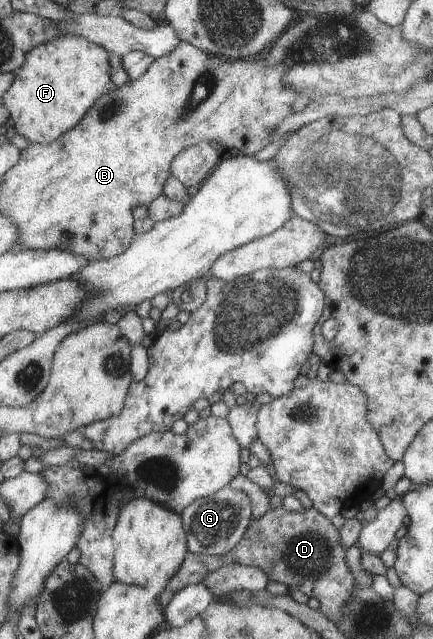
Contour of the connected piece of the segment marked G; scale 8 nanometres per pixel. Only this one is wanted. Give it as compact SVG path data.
M230 485L219 488L210 496L196 498L178 513L183 515L182 523L186 528L188 550L208 556L226 554L242 538L251 521L250 499L246 494L230 488Z

